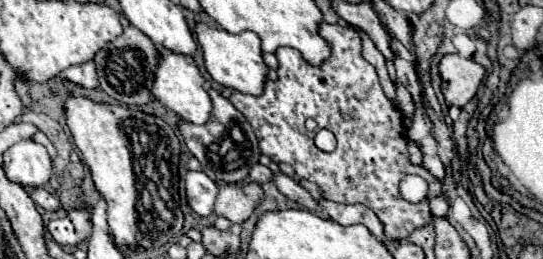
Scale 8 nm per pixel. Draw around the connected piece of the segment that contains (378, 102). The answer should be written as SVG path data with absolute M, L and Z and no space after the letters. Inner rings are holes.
M321 23L321 37L331 45L331 57L321 67L309 65L299 55L299 51L289 49L289 47L281 47L275 53L279 59L279 69L277 69L279 81L267 81L263 95L259 95L259 97L233 91L231 103L237 107L237 111L241 111L245 115L245 119L253 127L257 141L259 141L259 149L263 155L271 157L275 163L289 163L301 179L317 183L323 189L325 199L331 199L335 203L349 203L349 205L351 203L363 203L363 205L367 205L369 209L375 211L375 215L385 225L387 237L405 239L413 229L419 229L433 219L431 209L429 209L429 199L441 193L441 183L425 167L413 165L409 161L407 127L403 123L403 115L385 97L375 67L363 59L361 37L353 29L347 29L341 25L329 25L329 23ZM343 113L347 113L349 119L343 119ZM307 119L317 121L315 131L307 131L307 127L305 127ZM319 129L329 129L335 135L337 149L333 153L323 153L321 149L315 147L313 139L315 139L315 133ZM405 175L419 175L427 181L429 193L427 193L425 201L409 203L401 197L399 183Z

